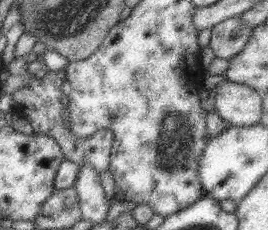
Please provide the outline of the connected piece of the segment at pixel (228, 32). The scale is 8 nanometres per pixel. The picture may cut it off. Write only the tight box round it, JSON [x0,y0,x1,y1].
[208,17,252,59]

